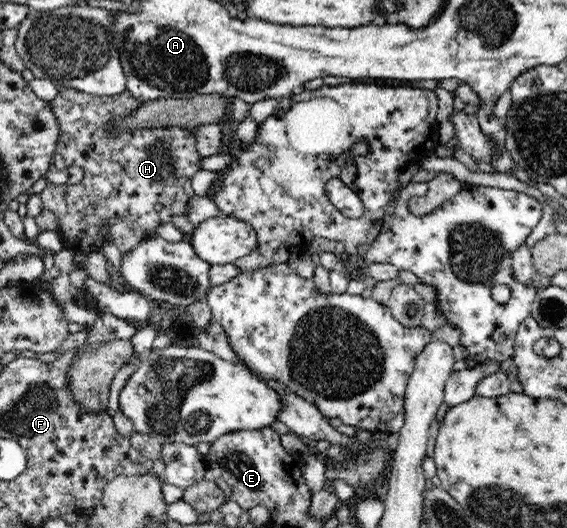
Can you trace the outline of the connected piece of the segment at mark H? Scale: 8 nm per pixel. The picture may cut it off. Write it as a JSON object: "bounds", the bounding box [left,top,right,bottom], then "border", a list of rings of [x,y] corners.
{"bounds":[40,87,200,254],"border":[[[70,87],[62,88],[51,101],[56,119],[60,122],[62,139],[58,143],[55,155],[55,167],[63,169],[78,165],[84,170],[83,180],[73,185],[47,183],[40,193],[43,208],[48,209],[57,218],[56,233],[62,243],[66,243],[73,252],[92,253],[103,249],[100,229],[105,227],[106,238],[114,242],[121,253],[130,254],[136,250],[144,239],[152,238],[152,227],[168,223],[172,215],[184,215],[188,211],[188,199],[194,197],[190,187],[192,175],[200,169],[200,154],[196,151],[196,138],[184,127],[156,127],[156,129],[126,129],[117,131],[111,123],[128,114],[133,114],[141,105],[130,91],[120,95],[96,96]]]}

